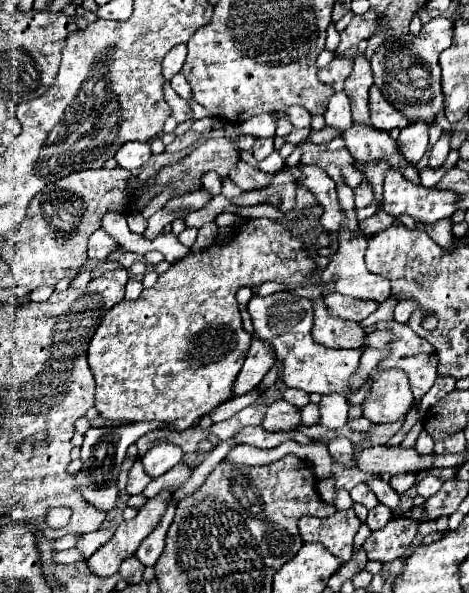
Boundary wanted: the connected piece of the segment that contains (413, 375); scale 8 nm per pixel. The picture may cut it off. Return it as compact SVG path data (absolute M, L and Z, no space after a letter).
M378 321L376 323L376 329L382 331L382 329L388 329L392 331L390 335L390 355L386 359L382 359L378 363L378 367L382 369L400 369L408 375L410 379L410 387L412 387L412 393L414 397L420 401L428 391L430 387L434 385L436 381L436 367L438 367L438 359L436 359L436 349L426 341L426 339L420 339L408 325L400 325L396 321Z

